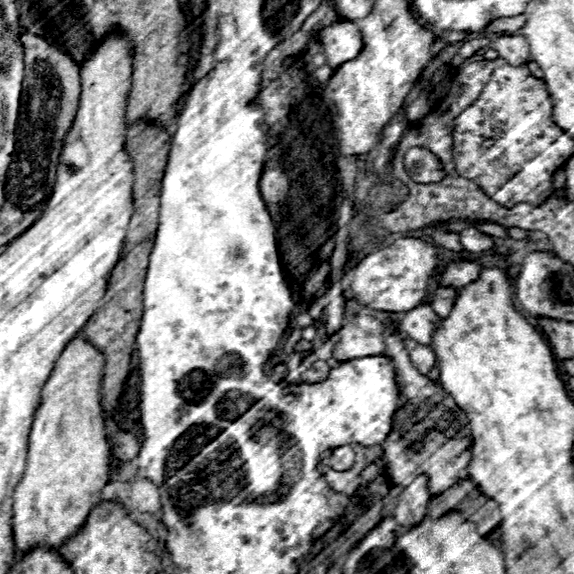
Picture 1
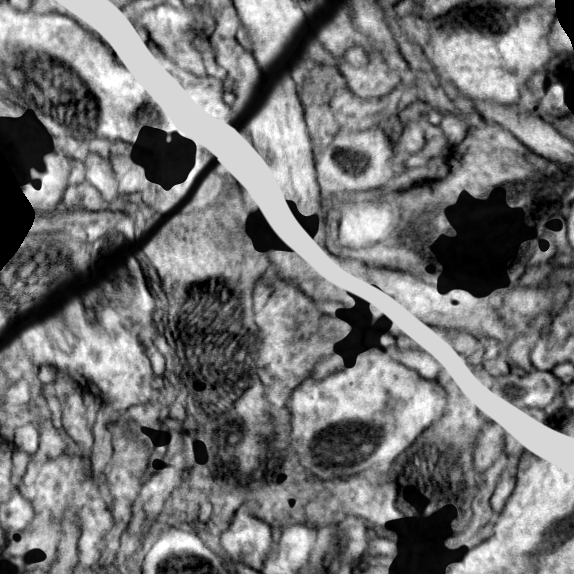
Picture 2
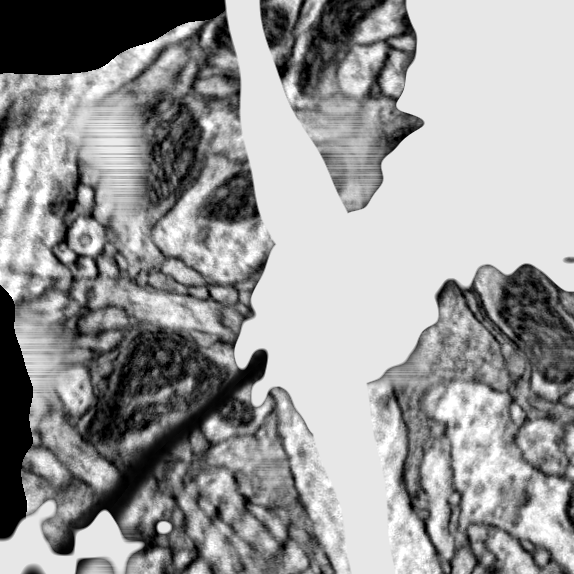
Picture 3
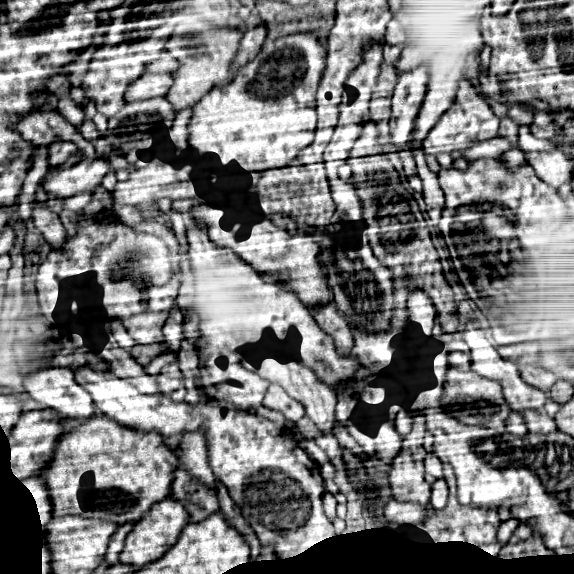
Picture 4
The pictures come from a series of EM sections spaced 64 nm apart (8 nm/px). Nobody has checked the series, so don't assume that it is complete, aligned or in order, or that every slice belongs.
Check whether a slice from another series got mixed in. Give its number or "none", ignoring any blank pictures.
1

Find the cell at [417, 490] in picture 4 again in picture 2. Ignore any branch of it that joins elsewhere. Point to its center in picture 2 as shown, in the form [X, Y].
[222, 43]

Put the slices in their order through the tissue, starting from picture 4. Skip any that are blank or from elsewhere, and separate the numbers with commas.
4, 2, 3

